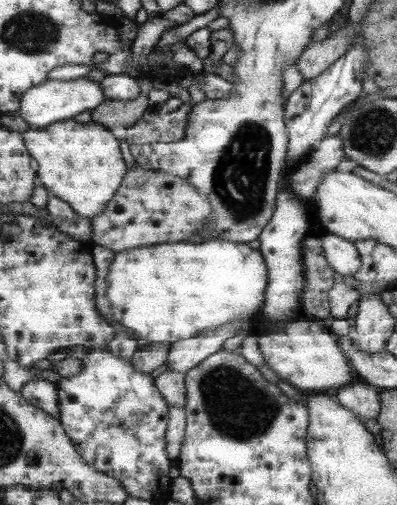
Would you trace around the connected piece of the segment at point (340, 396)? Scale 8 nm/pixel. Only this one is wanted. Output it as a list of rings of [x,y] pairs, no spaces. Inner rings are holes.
[[[358,381],[351,383],[333,394],[337,403],[341,404],[347,411],[352,411],[360,421],[367,422],[374,419],[380,413],[379,388]]]

